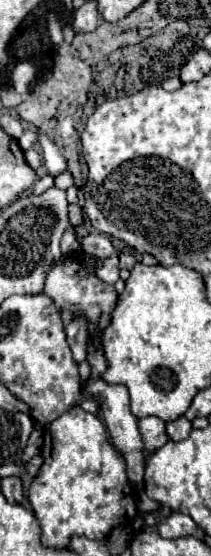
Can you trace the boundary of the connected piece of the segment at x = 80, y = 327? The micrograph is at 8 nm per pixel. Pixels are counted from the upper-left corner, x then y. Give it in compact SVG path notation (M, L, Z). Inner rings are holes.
M74 316L72 322L66 326L66 338L74 360L80 364L86 358L88 350L88 320L84 320L84 316Z

